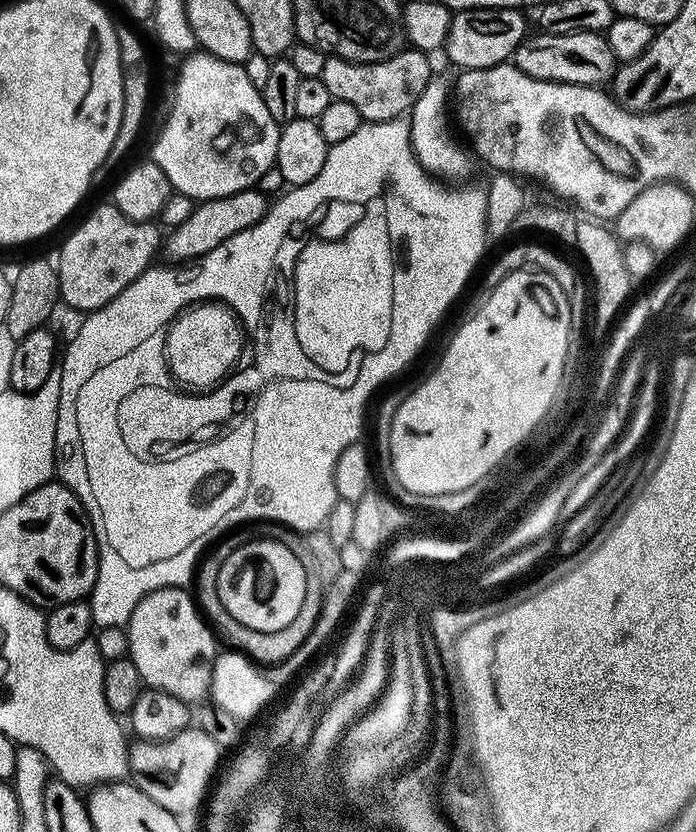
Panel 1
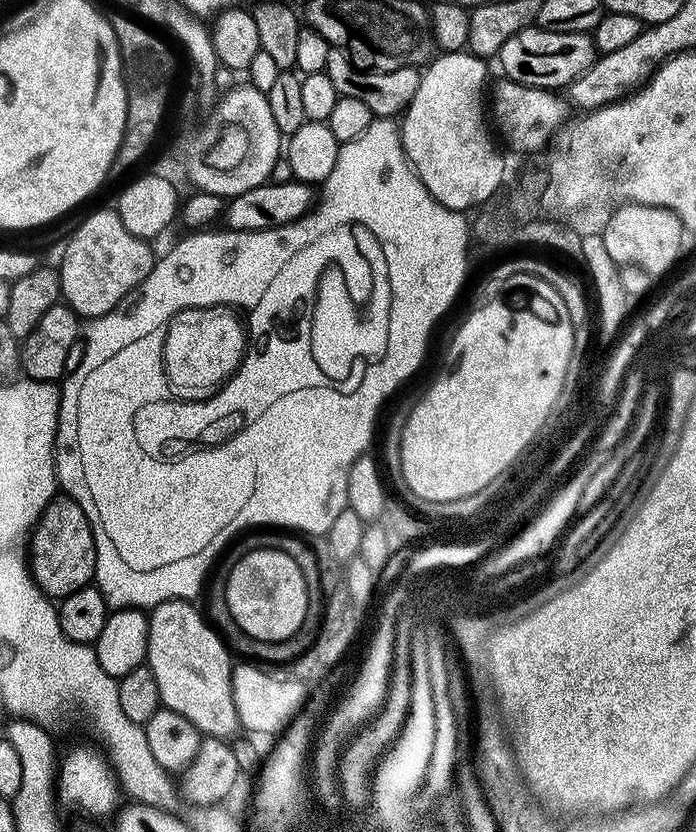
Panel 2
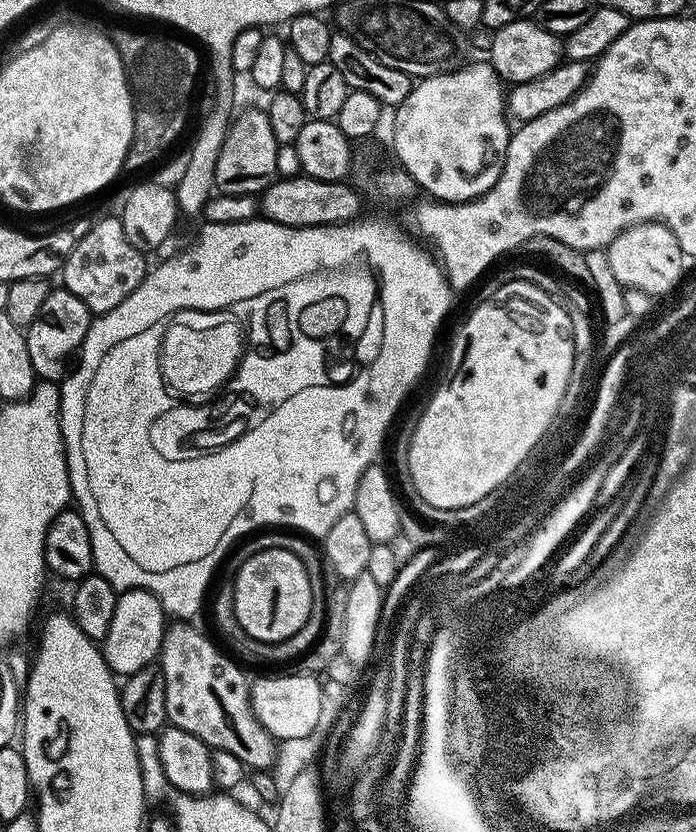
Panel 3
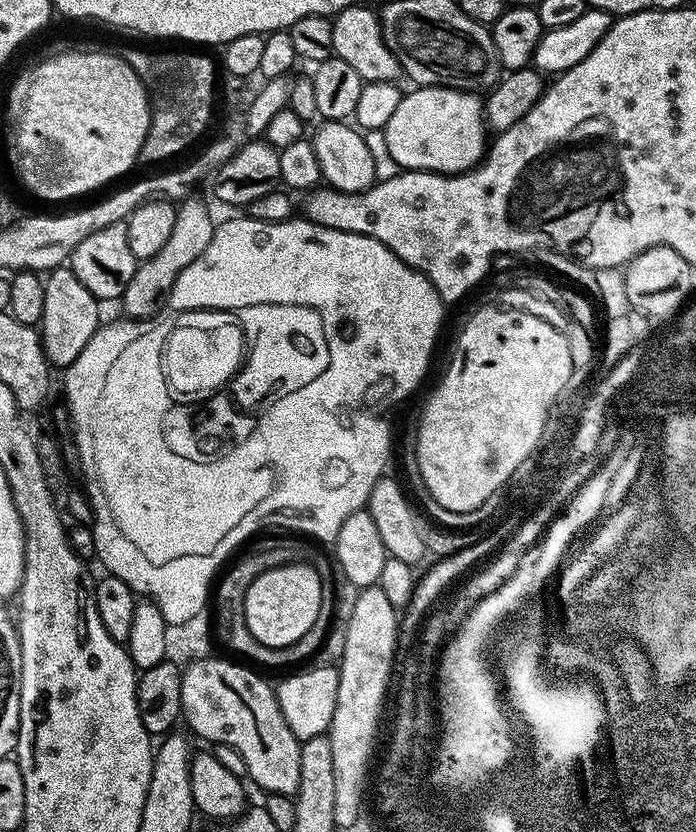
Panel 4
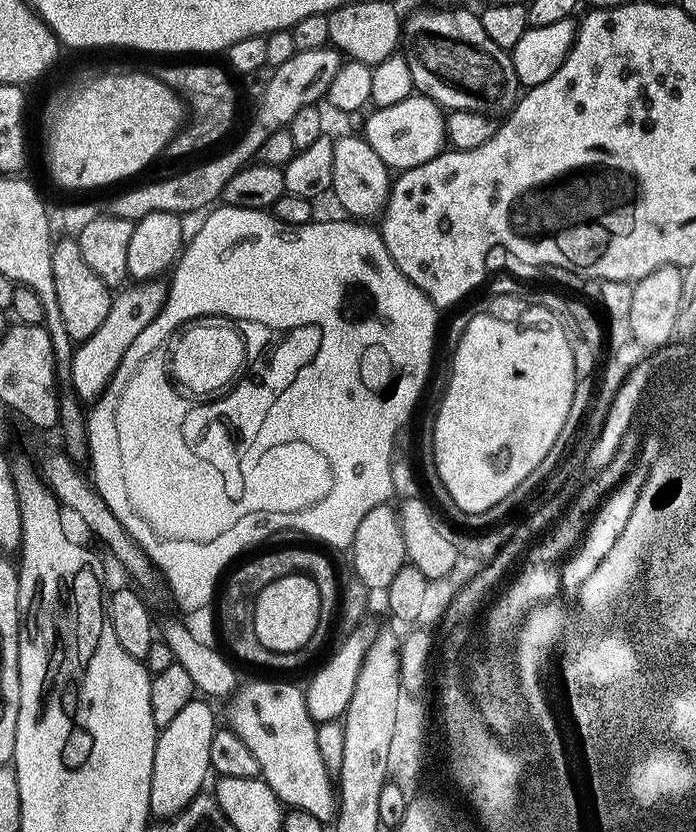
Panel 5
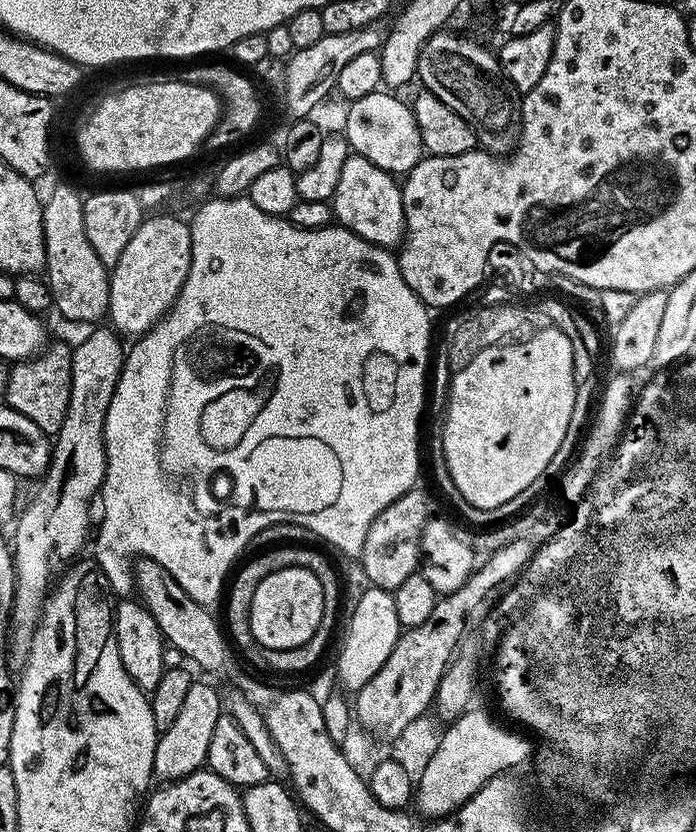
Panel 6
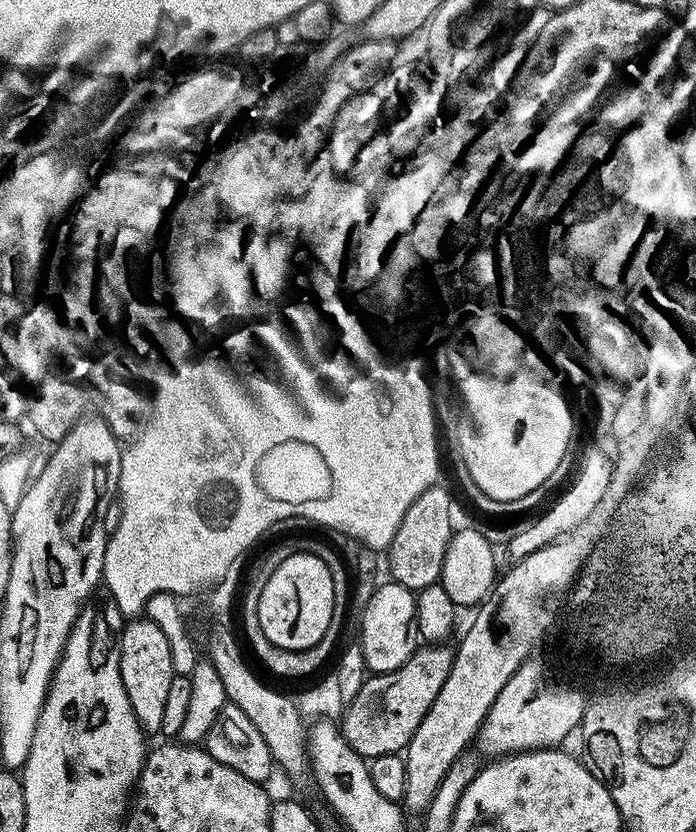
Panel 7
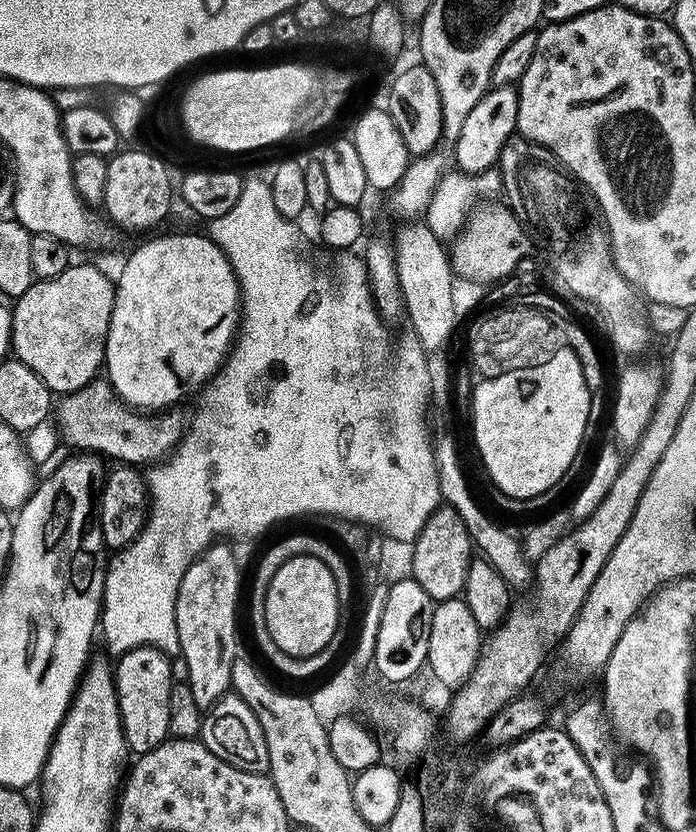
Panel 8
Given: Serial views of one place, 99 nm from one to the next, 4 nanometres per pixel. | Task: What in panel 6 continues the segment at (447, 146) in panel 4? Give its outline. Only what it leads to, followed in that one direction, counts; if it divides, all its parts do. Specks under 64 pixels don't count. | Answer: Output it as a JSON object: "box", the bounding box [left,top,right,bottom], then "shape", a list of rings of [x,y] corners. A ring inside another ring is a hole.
{"box":[342,90,425,174],"shape":[[[377,90],[366,94],[366,98],[351,101],[342,132],[355,155],[370,158],[374,166],[387,172],[406,174],[425,155],[424,143],[411,107],[396,96],[399,95],[388,90]]]}

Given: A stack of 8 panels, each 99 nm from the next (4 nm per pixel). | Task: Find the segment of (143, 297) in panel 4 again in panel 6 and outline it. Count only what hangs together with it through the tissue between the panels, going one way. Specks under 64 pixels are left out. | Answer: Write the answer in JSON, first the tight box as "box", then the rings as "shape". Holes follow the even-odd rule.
{"box":[10,327,126,666],"shape":[[[111,327],[99,328],[92,330],[97,332],[90,333],[80,345],[72,348],[70,398],[62,426],[54,436],[51,464],[39,481],[40,489],[32,505],[21,514],[20,521],[19,516],[15,521],[16,596],[12,599],[10,617],[10,660],[17,666],[28,659],[34,625],[38,620],[38,605],[46,589],[69,567],[70,562],[83,553],[80,551],[88,536],[88,503],[104,487],[104,419],[124,369],[126,348],[120,345],[121,337]]]}

